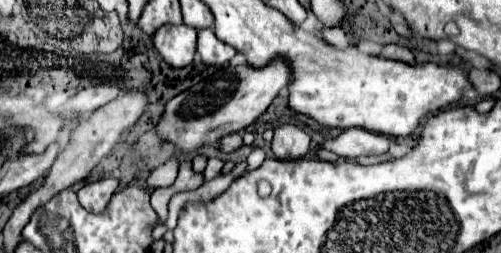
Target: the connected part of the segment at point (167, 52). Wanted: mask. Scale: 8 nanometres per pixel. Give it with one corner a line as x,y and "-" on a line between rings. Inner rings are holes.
185,24
159,28
153,36
153,44
161,58
173,68
185,68
193,62
197,52
197,30

